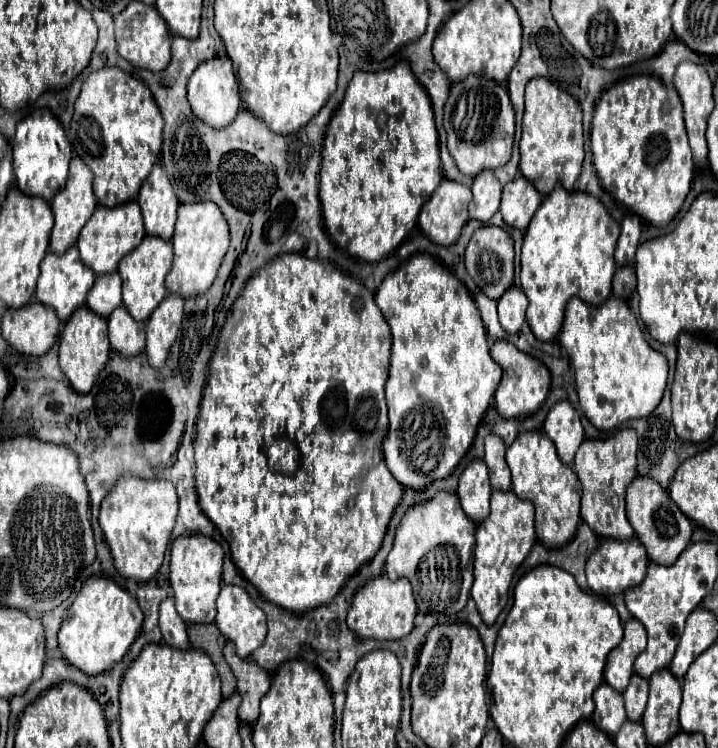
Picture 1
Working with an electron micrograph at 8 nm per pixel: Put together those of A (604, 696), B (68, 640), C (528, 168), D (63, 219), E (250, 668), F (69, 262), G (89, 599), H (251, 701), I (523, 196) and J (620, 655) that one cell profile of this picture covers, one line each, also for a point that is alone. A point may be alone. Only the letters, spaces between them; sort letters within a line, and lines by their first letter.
A
B G
C
D
E H
F
I
J

